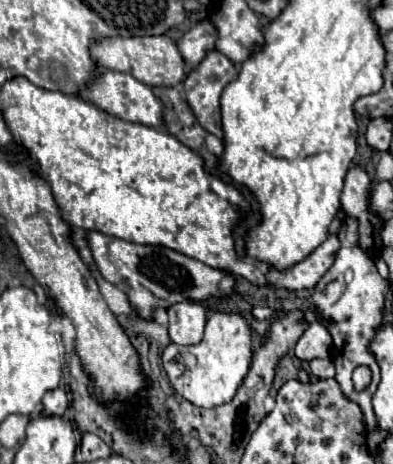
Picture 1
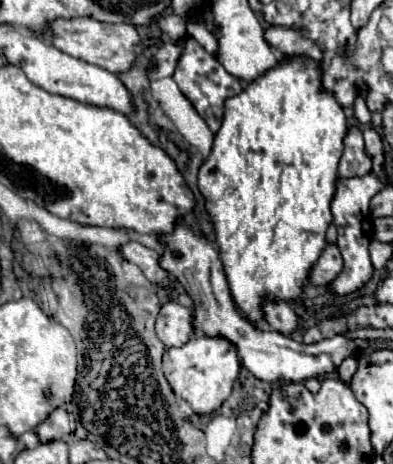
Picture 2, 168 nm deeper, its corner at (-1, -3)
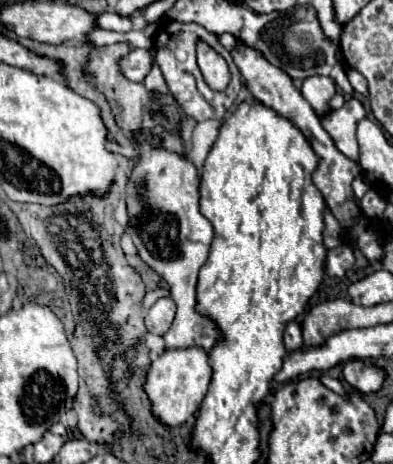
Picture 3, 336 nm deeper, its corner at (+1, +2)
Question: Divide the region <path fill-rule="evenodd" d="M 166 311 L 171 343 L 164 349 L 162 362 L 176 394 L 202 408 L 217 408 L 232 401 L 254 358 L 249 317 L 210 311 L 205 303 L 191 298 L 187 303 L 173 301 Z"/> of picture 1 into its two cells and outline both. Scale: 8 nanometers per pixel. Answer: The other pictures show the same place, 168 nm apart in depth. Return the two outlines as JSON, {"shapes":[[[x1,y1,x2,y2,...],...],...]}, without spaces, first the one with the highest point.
{"shapes":[[[191,298,187,303,176,303,175,300,166,311,171,342,178,345,196,345,203,340,210,311,205,303,194,302]],[[209,311,201,342,196,345,171,342,164,349,162,362,176,394,202,408,217,408,232,401,254,358,251,329,249,317,243,313]]]}

